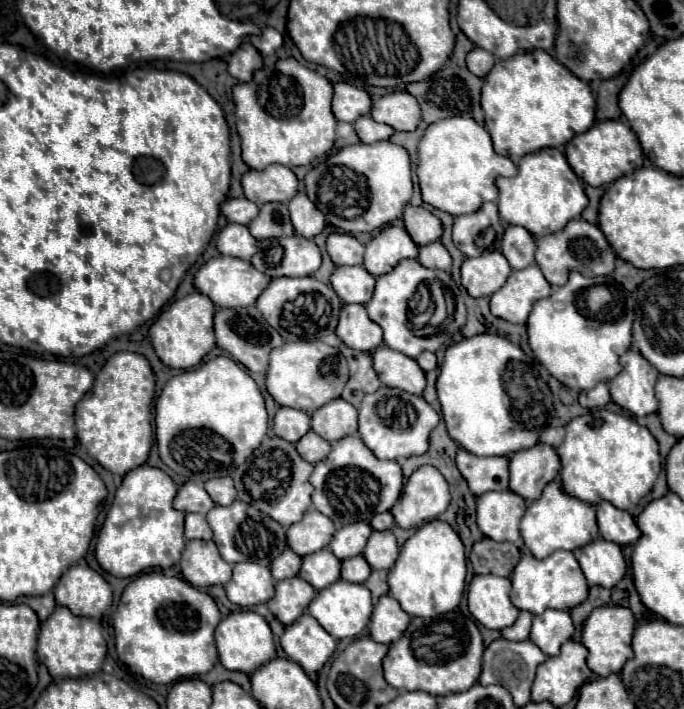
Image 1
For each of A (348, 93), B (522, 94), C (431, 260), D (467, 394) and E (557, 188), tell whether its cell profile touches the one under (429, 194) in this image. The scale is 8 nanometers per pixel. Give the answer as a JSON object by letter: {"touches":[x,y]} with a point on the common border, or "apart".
{"A":"apart","B":{"touches":[493,145]},"C":"apart","D":"apart","E":{"touches":[506,177]}}

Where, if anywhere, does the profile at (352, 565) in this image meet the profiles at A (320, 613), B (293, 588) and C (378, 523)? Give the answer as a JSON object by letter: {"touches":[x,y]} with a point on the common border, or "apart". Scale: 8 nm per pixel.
{"A":{"touches":[351,581]},"B":"apart","C":"apart"}

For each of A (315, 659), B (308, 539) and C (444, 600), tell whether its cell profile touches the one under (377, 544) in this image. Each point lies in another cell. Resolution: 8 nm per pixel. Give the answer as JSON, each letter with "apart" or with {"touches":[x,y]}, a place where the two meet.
{"A":"apart","B":"apart","C":{"touches":[397,558]}}

